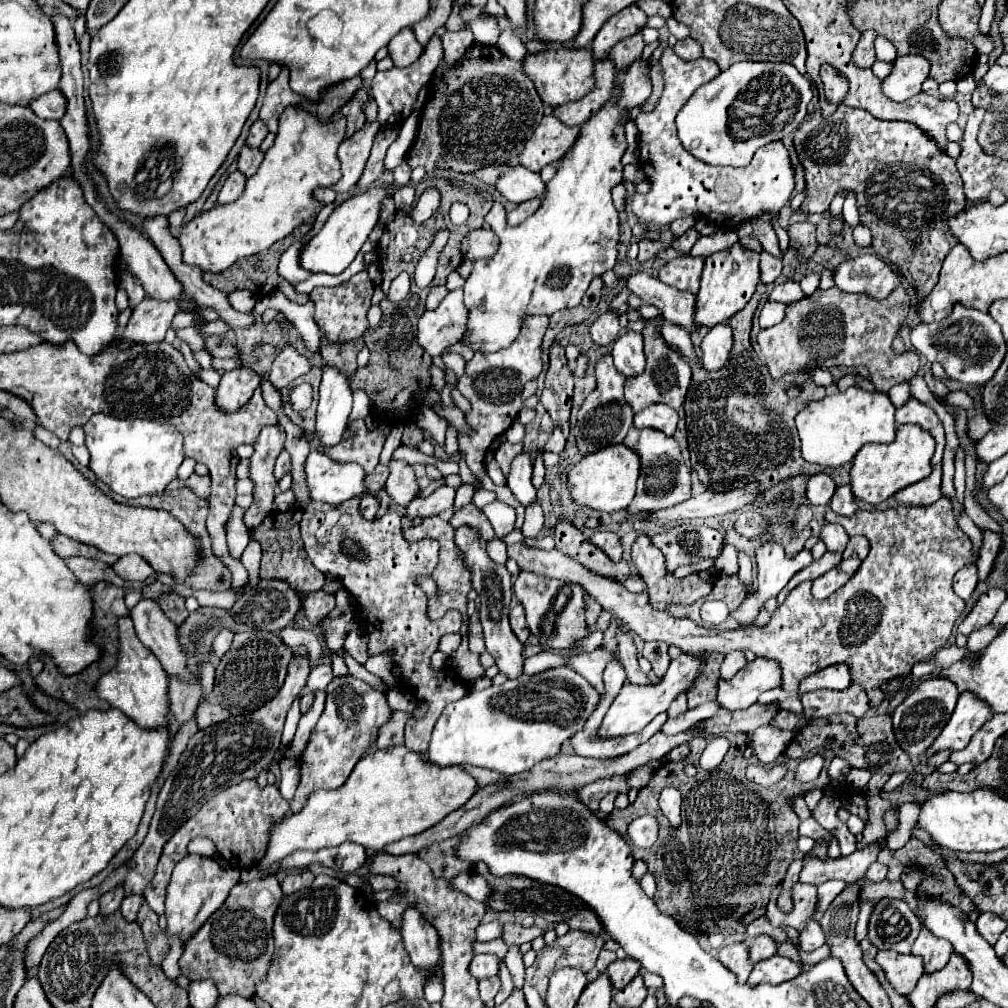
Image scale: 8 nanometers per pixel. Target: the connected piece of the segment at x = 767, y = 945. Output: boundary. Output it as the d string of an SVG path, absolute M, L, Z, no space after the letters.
M758 935L752 943L750 943L750 961L758 963L762 959L768 959L772 955L776 955L776 943L768 937L768 935Z

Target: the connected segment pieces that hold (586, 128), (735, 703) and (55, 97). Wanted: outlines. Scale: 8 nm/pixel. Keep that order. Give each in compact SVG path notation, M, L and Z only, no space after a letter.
M638 59L628 67L624 75L616 75L616 87L622 85L622 99L612 97L592 119L588 119L582 125L580 139L574 143L574 147L560 159L556 177L546 183L546 197L540 205L540 209L528 217L518 227L510 227L506 221L506 209L502 203L494 202L490 213L484 217L484 221L492 227L492 231L500 237L498 253L490 259L480 259L474 263L474 269L464 285L464 303L468 309L468 321L466 331L460 343L466 343L474 353L486 351L494 353L502 347L508 347L516 341L520 335L522 323L530 315L552 315L566 307L576 307L590 281L596 275L602 275L604 271L612 269L618 257L616 243L618 243L618 211L612 203L610 189L622 181L622 155L626 151L626 139L624 129L620 127L620 117L624 109L632 109L640 103L644 103L650 93L650 81L646 79L646 67L648 63L644 59Z
M756 657L746 663L730 681L718 683L718 703L728 709L746 709L758 701L760 693L782 685L782 669L776 659Z
M50 91L48 95L40 95L30 103L30 109L44 119L62 119L66 113L66 97L60 91Z

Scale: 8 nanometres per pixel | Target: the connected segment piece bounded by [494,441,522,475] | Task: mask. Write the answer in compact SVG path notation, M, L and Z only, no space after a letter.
M502 443L496 451L494 451L494 459L496 459L496 463L502 467L502 471L504 471L504 475L508 475L510 471L508 471L508 467L512 465L512 459L516 457L516 455L520 455L520 451L522 451L522 445L518 443L518 445L512 445L512 443Z

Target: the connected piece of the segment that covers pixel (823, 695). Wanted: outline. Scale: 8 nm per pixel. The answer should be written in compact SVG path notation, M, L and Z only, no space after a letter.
M852 683L844 691L810 691L802 695L804 713L812 717L826 717L832 713L852 713L856 717L862 717L870 709L870 699L860 687L860 683Z

